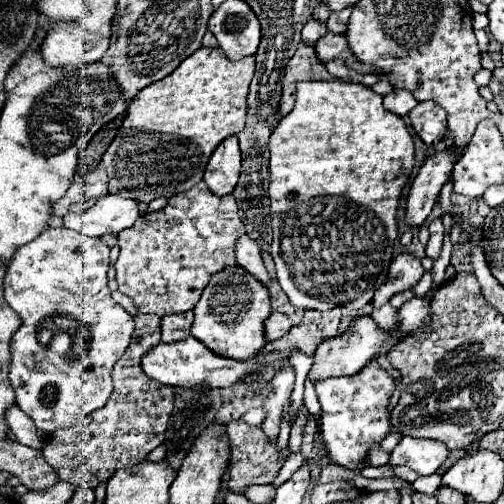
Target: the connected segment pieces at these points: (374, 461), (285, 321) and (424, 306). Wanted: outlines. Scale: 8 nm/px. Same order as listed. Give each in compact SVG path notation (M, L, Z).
M371 445L370 453L369 453L369 465L373 465L373 467L381 467L381 465L387 465L389 463L389 453L387 451L379 451L379 446Z
M271 313L269 319L265 321L265 333L267 333L267 341L275 341L279 337L283 337L285 333L289 333L291 329L291 321L287 315L283 313Z
M413 297L407 301L399 311L399 329L409 335L415 333L417 329L423 329L429 323L429 301L423 297Z

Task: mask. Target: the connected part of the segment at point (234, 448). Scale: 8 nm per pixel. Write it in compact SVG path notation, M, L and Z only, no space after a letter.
M243 419L231 421L227 425L227 433L231 439L231 465L229 465L229 483L227 483L229 491L245 493L249 485L273 483L285 459L289 457L289 445L283 451L279 451L275 441L269 441L269 437L263 435L261 427L251 427L243 423Z

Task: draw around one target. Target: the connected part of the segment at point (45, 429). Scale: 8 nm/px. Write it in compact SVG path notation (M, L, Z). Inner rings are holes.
M45 229L37 239L33 239L33 243L19 247L7 263L5 299L23 319L23 325L11 339L9 381L15 389L15 403L45 435L73 425L77 419L91 415L91 411L97 411L107 403L113 391L113 365L129 347L133 317L111 299L111 291L107 287L109 251L111 249L101 239L85 237L79 231ZM77 339L79 359L71 353Z

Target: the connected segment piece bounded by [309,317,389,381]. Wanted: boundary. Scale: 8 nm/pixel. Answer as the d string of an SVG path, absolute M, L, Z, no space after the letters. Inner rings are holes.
M357 317L351 327L341 337L325 339L315 355L313 355L313 367L309 371L309 379L325 379L325 377L339 377L339 375L353 375L355 371L363 369L369 361L379 357L379 347L389 339L389 333L379 329L377 323L371 317Z

